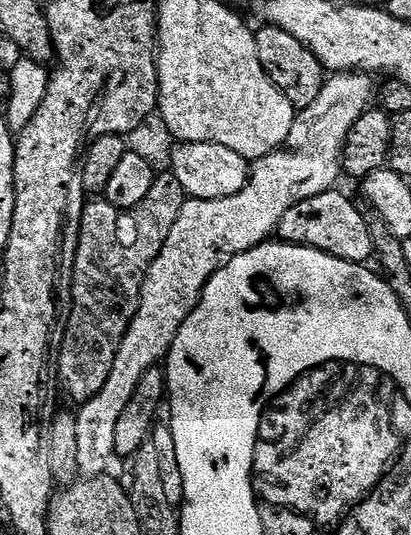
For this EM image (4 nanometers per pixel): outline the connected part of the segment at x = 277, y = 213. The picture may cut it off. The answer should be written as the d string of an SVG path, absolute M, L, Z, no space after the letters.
M359 71L329 76L324 82L322 91L318 91L318 99L314 99L310 107L297 112L294 127L290 127L290 135L286 135L283 145L270 155L255 158L251 162L248 182L246 187L242 187L242 191L238 191L238 195L201 201L185 200L170 236L166 238L158 259L154 259L146 275L140 292L140 309L134 315L118 347L118 355L114 355L114 367L110 367L110 375L106 375L106 383L102 383L98 395L94 395L94 399L83 402L76 413L78 467L85 478L91 479L109 472L108 460L116 457L114 431L118 427L118 418L122 416L122 411L126 411L126 403L130 403L138 383L142 383L142 375L146 375L146 371L157 368L167 358L182 323L186 323L186 319L196 310L196 305L210 278L222 266L230 263L230 259L269 240L275 234L282 215L286 215L290 207L298 207L298 203L314 195L329 192L336 185L335 181L342 177L344 143L354 123L368 111L373 102L376 91L373 81L375 80L369 74Z

